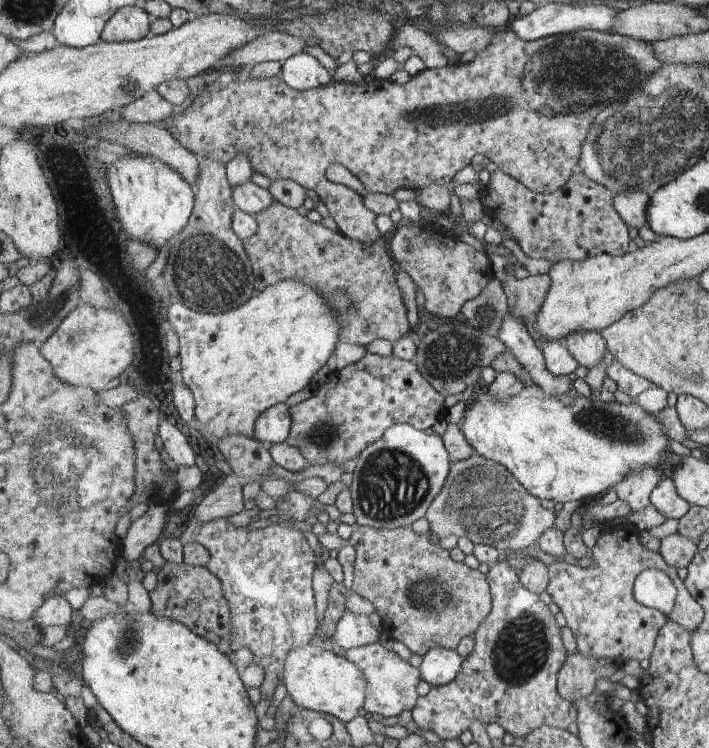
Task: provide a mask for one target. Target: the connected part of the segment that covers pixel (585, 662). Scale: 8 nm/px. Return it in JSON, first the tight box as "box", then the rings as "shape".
{"box":[558,649,605,704],"shape":[[[578,649],[569,654],[566,664],[558,674],[559,694],[574,704],[591,696],[597,691],[595,684],[601,678],[604,662],[605,660],[597,656],[583,656]]]}

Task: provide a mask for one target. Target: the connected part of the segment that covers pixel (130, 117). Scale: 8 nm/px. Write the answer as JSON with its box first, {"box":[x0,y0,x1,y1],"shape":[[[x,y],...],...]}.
{"box":[120,90,175,125],"shape":[[[152,90],[131,106],[124,107],[120,113],[122,118],[130,122],[160,125],[175,114],[173,105],[158,90]]]}

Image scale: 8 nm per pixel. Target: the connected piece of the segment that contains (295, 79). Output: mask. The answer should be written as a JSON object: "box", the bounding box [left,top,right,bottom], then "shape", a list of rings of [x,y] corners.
{"box":[281,51,333,90],"shape":[[[302,51],[284,62],[281,77],[295,90],[311,90],[327,86],[333,81],[333,73],[315,56]]]}

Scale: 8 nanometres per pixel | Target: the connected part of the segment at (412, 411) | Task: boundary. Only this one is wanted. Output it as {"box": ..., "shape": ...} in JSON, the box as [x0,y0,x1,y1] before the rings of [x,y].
{"box":[290,353,445,465],"shape":[[[367,353],[363,360],[340,371],[337,379],[337,382],[327,380],[308,399],[290,407],[293,424],[290,436],[294,446],[303,452],[311,465],[326,462],[345,464],[377,442],[394,424],[409,423],[425,432],[445,416],[445,396],[423,376],[415,361],[395,355],[385,357]]]}

